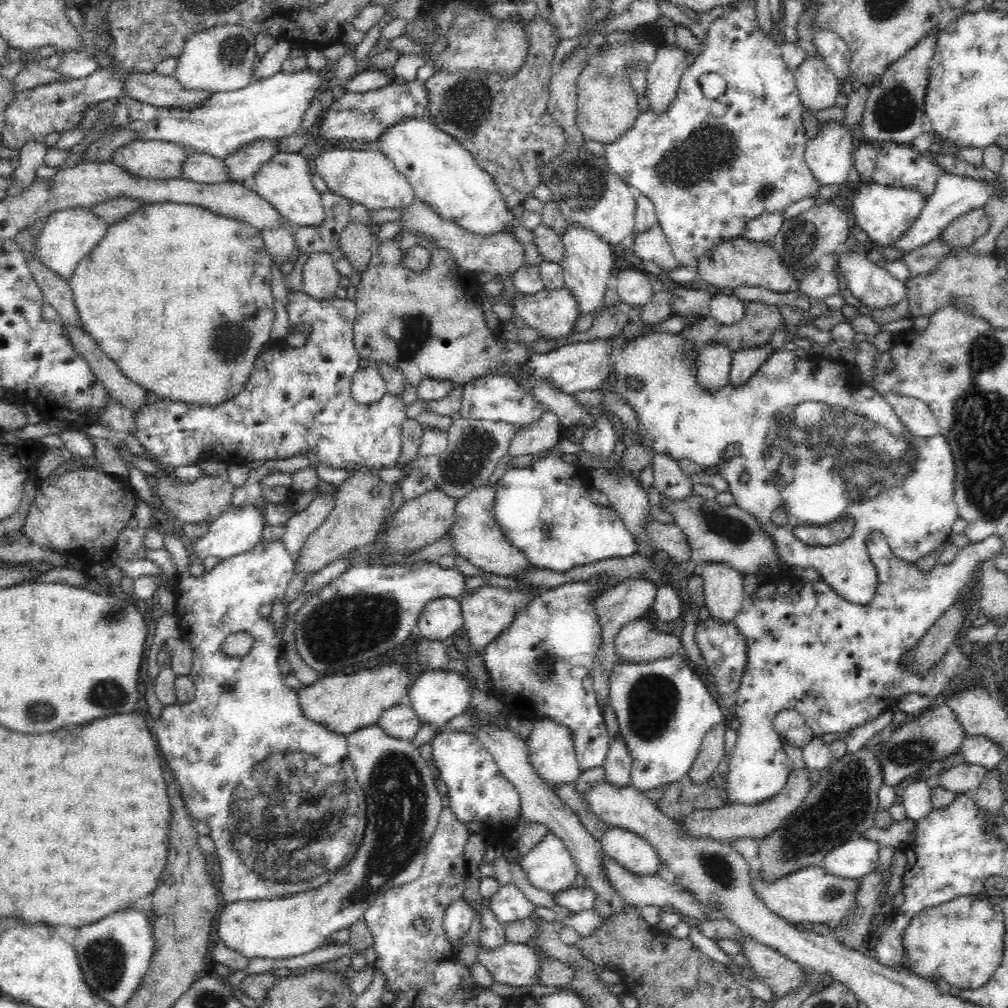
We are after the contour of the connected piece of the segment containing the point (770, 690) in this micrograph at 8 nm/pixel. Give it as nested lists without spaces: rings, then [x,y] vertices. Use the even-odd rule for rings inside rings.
[[[870,531],[865,542],[878,569],[880,581],[874,600],[868,606],[846,602],[822,580],[803,584],[797,576],[792,577],[790,573],[786,578],[766,577],[758,592],[745,594],[742,608],[734,622],[737,633],[745,640],[747,658],[739,690],[729,701],[736,707],[741,722],[736,732],[733,755],[728,759],[728,770],[724,774],[727,806],[766,803],[781,794],[786,787],[788,776],[795,768],[794,762],[787,761],[786,753],[773,728],[778,712],[785,709],[796,710],[815,736],[826,733],[840,735],[850,732],[854,726],[874,720],[886,710],[891,710],[901,695],[916,692],[930,699],[942,696],[956,674],[964,674],[970,668],[972,662],[963,656],[955,644],[926,679],[914,677],[900,667],[900,658],[904,658],[904,654],[910,652],[915,642],[962,596],[978,560],[994,562],[1000,554],[1006,553],[1004,541],[998,535],[992,535],[978,544],[969,544],[959,549],[950,564],[938,563],[929,573],[922,573],[915,564],[906,564],[896,558],[880,531]]]

